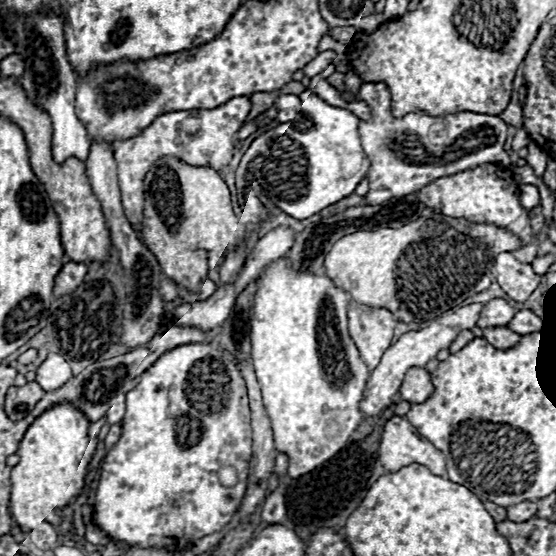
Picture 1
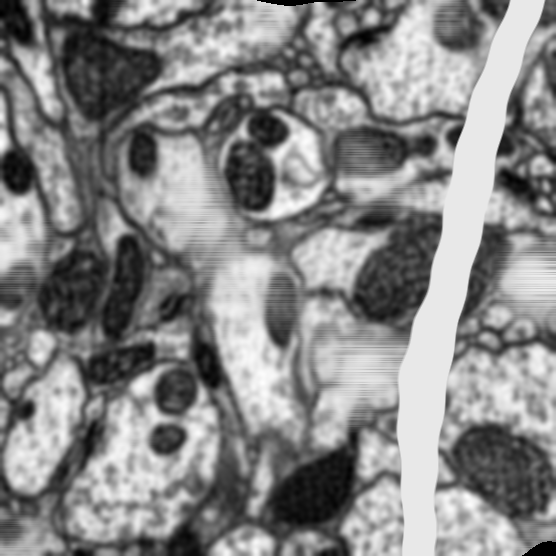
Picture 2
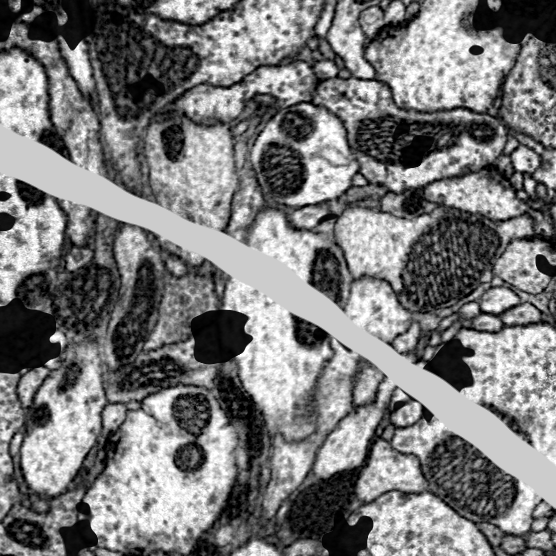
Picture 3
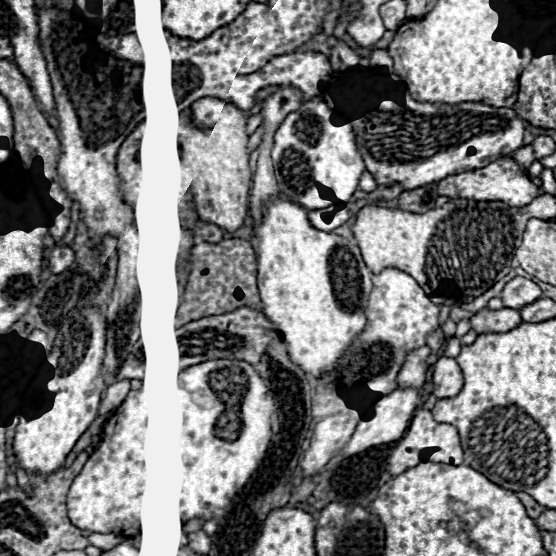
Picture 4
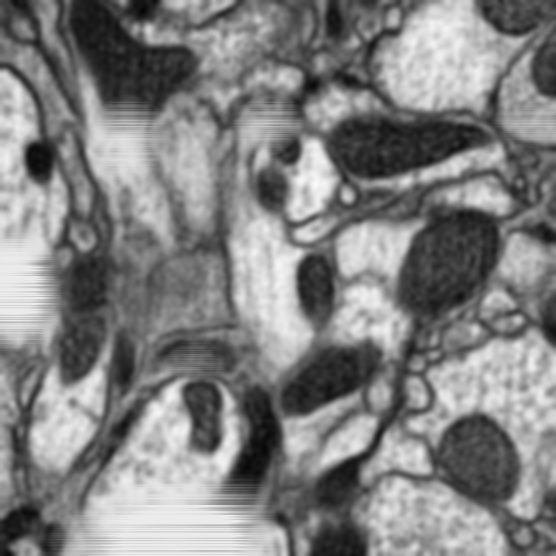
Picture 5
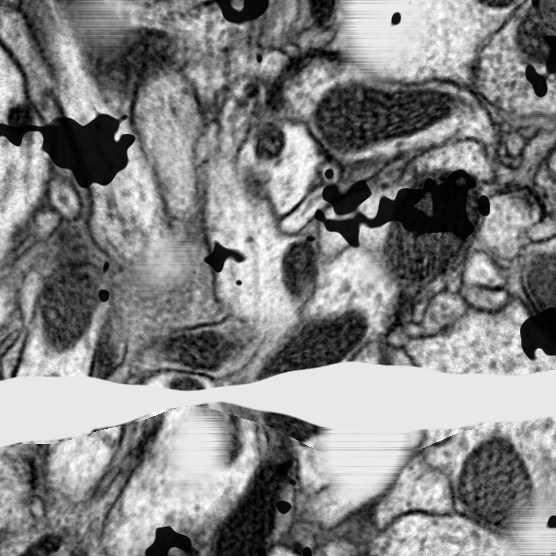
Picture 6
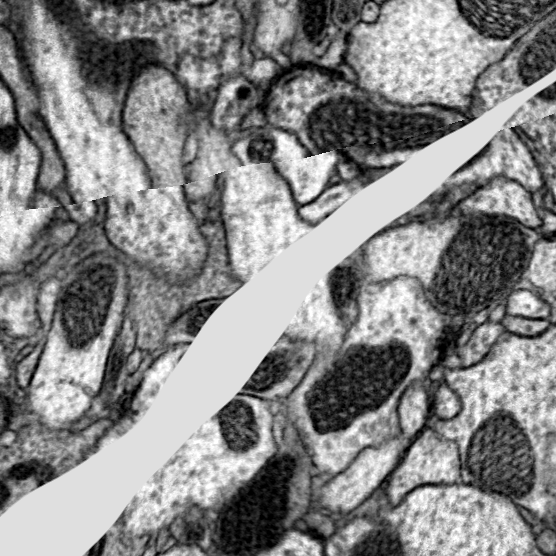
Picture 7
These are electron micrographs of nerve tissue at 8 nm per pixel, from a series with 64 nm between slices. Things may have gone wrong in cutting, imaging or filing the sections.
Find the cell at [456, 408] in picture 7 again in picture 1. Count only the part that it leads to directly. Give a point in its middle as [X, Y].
[417, 388]

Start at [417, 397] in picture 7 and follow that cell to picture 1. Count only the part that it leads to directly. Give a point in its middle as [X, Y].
[372, 331]

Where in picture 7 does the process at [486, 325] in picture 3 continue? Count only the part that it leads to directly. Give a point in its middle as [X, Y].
[485, 337]

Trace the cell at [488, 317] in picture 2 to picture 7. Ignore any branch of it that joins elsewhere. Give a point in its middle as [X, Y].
[522, 303]

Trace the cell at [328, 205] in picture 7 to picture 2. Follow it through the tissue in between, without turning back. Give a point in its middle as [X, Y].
[258, 238]

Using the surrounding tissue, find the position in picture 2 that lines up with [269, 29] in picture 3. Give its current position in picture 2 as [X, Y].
[241, 29]

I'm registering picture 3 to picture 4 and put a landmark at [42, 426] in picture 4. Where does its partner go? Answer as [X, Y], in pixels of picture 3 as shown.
[49, 440]

